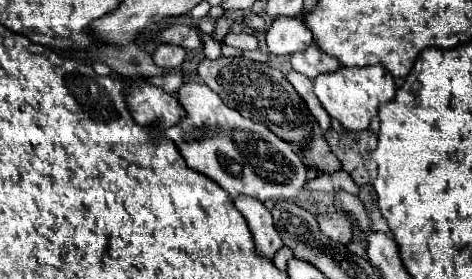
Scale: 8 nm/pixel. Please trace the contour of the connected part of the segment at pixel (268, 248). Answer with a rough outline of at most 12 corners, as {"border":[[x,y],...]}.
{"border":[[240,196],[258,256],[272,260],[284,246],[260,200]]}

